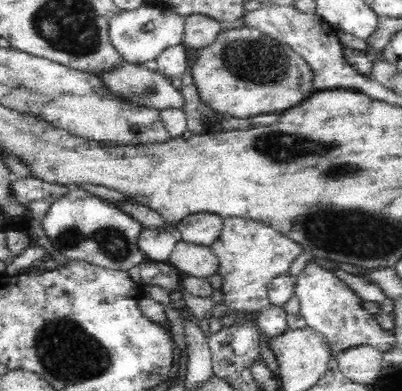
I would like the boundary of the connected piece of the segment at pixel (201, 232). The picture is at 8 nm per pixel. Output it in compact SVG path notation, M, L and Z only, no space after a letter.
M213 213L190 214L176 226L181 241L210 247L223 228L223 217Z

